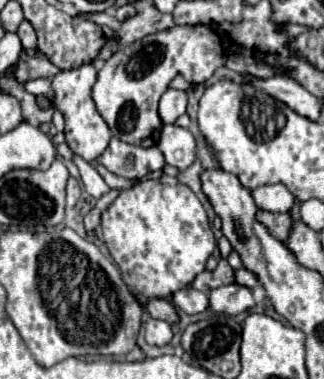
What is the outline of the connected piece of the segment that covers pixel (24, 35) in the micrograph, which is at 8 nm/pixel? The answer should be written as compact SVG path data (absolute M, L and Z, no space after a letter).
M24 20L24 22L20 24L20 28L16 30L16 34L20 36L22 46L24 46L30 54L34 54L34 52L36 52L36 32L34 32L32 24L30 24L28 20Z

